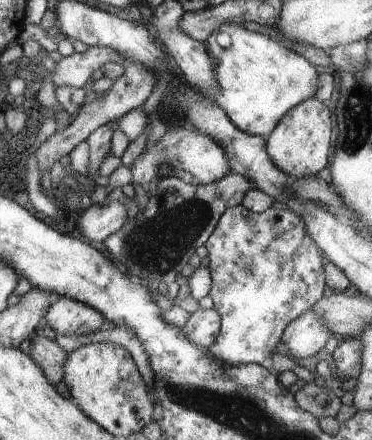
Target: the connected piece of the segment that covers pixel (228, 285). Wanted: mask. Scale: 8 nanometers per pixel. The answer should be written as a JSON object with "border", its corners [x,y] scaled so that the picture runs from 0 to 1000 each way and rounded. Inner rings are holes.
{"border":[[[651,464],[599,482],[546,557],[559,568],[559,611],[570,632],[562,668],[575,702],[599,725],[591,759],[581,777],[559,786],[559,798],[610,832],[669,825],[702,830],[755,782],[763,750],[777,736],[868,673],[876,648],[868,623],[871,570],[833,532],[820,495],[788,475],[728,470],[712,482],[683,484]]]}

